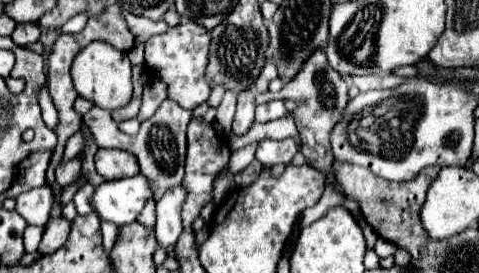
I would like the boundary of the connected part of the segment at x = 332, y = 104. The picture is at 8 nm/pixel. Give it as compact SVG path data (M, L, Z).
M317 49L317 53L313 53L313 57L305 61L305 65L301 67L301 73L297 73L297 77L293 77L293 81L289 81L275 97L297 101L297 109L291 115L295 117L295 123L297 123L301 153L305 155L307 165L321 171L323 175L329 175L335 161L329 135L333 131L333 125L337 125L337 121L341 119L341 111L345 111L345 105L349 103L347 81L335 69L329 67L323 49Z

